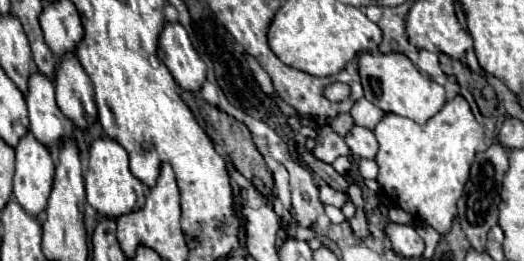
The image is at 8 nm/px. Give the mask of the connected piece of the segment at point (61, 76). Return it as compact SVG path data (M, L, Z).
M68 53L60 59L56 73L56 103L60 111L78 127L88 129L98 119L94 87L76 55Z

